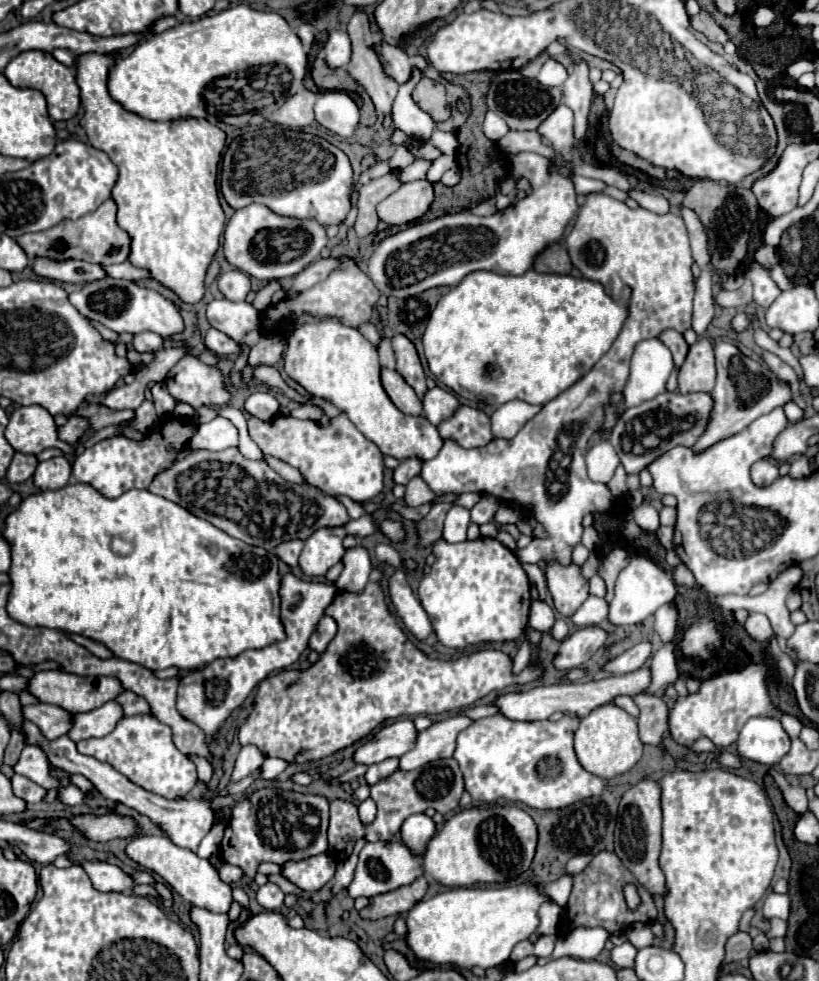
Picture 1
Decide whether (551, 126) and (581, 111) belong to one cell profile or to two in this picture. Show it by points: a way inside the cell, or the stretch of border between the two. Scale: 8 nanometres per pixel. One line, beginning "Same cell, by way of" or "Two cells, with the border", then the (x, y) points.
Two cells, with the border (562, 101), (567, 106), (569, 106), (569, 108), (571, 108), (571, 110), (573, 110), (574, 112), (573, 136), (574, 147), (576, 149)

